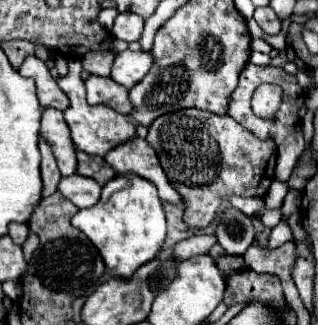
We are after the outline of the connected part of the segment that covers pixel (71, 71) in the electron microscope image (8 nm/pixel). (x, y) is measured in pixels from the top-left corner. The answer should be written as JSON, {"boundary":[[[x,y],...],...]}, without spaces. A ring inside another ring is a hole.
{"boundary":[[[70,60],[68,62],[68,74],[56,80],[58,86],[70,98],[70,108],[64,110],[64,118],[66,118],[66,124],[70,126],[72,140],[74,140],[76,148],[82,150],[82,152],[86,152],[86,154],[104,158],[112,148],[116,148],[116,146],[120,146],[120,144],[130,142],[132,138],[136,138],[136,126],[126,116],[118,114],[110,106],[88,106],[88,102],[86,102],[86,90],[84,90],[84,82],[80,78],[80,72],[82,72],[80,60]]]}

